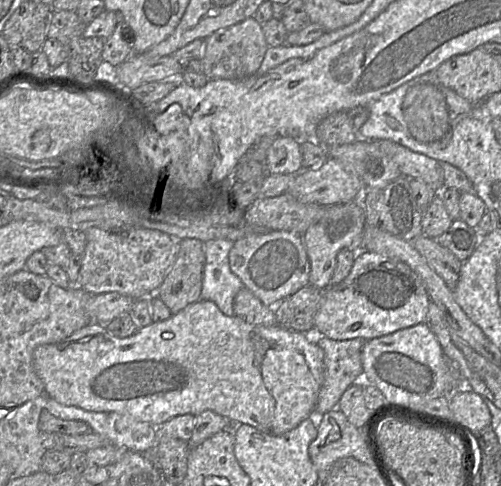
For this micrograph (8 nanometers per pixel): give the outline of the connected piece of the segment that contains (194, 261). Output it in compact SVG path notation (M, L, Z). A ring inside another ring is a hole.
M183 239L177 244L176 260L155 293L172 315L200 300L204 266L203 242Z

